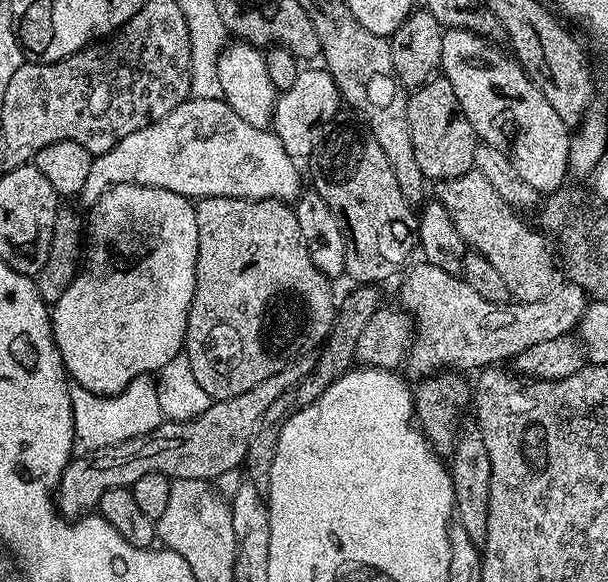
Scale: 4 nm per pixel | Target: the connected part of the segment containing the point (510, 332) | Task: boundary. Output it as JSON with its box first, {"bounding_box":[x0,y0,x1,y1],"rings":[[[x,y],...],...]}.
{"bounding_box":[399,263,587,379],"rings":[[[428,263],[420,264],[400,278],[399,301],[400,308],[413,318],[415,326],[407,369],[417,379],[438,371],[480,371],[508,362],[527,351],[527,347],[535,347],[535,343],[547,343],[547,339],[572,334],[585,313],[587,298],[577,285],[561,283],[538,301],[514,300],[504,305],[483,299],[483,295],[478,295],[471,283],[458,274]]]}

